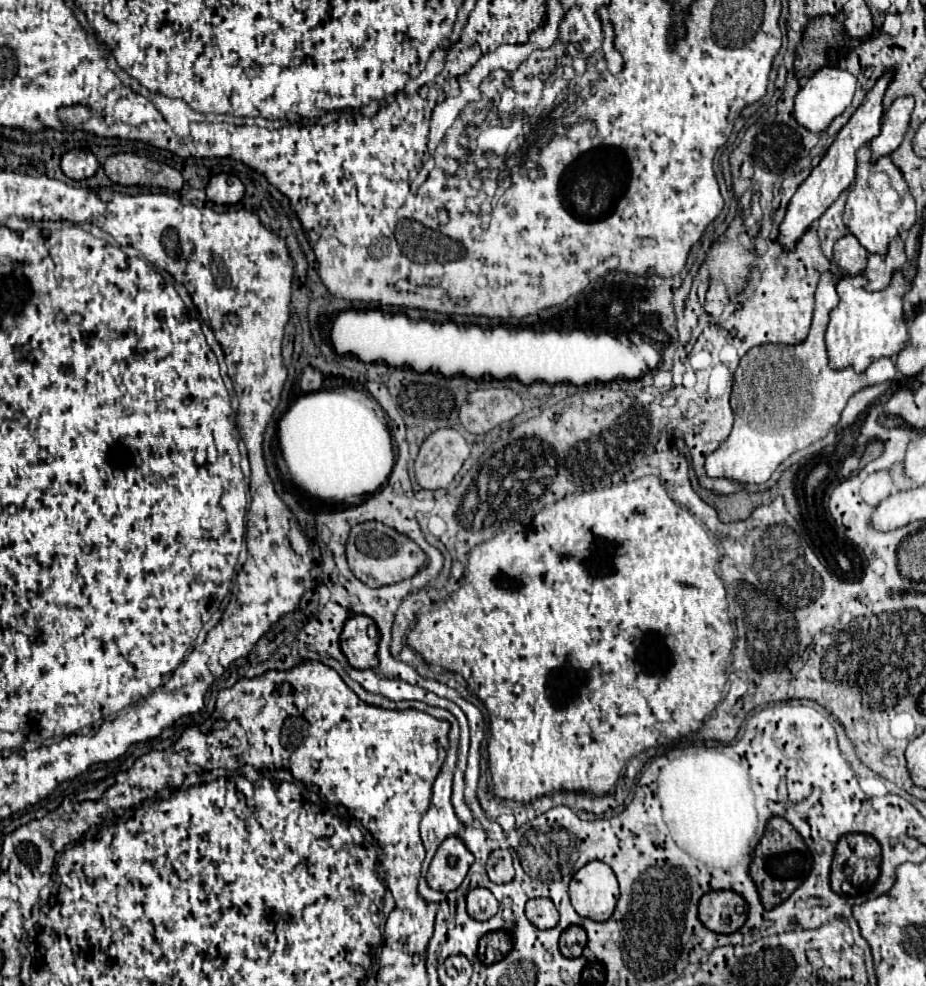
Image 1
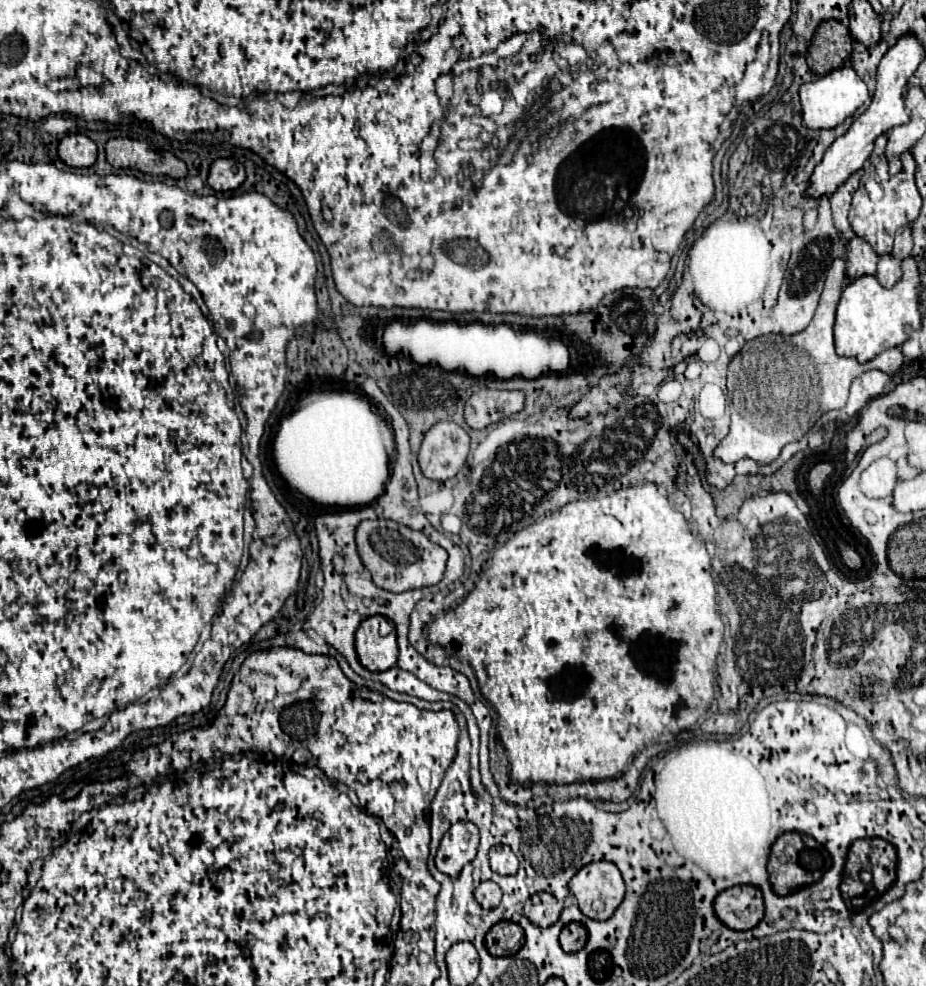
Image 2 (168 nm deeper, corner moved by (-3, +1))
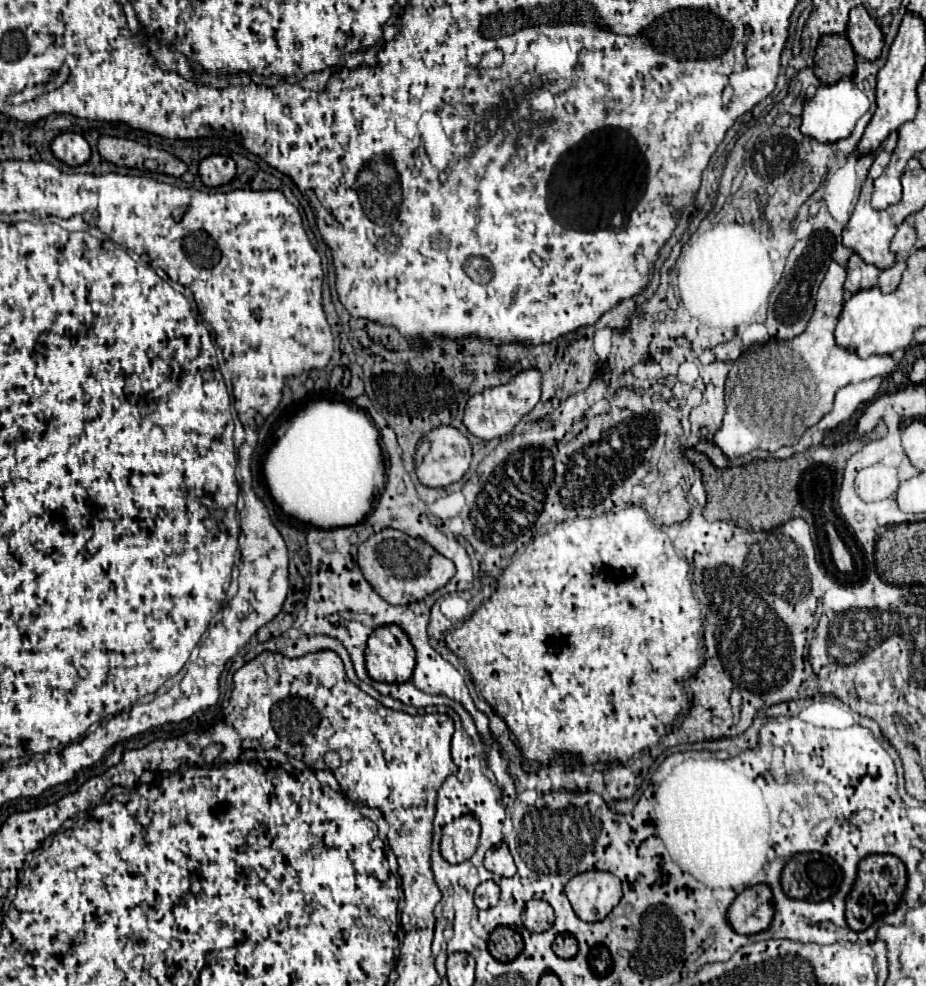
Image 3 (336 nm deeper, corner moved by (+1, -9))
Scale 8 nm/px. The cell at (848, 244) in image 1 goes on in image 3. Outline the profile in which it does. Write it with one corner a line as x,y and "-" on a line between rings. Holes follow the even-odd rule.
852,254
848,264
848,278
846,278
846,288
850,292
858,292
864,288
874,288
878,284
878,274
880,270
872,264
866,264
858,254

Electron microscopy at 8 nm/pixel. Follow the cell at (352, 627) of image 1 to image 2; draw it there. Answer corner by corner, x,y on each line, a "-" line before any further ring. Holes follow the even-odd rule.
370,616
360,624
356,632
356,652
358,652
360,664
372,672
388,670
398,662
396,632
390,632
388,636
380,636
378,628
382,620
386,618

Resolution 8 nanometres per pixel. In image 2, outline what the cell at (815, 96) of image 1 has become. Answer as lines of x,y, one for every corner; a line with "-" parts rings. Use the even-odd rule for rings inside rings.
844,66
832,70
826,76
820,76
816,82
808,82
800,86
800,102
802,102
802,118
808,128
836,128
846,118
850,118
868,98
868,88
862,78
854,72
854,68

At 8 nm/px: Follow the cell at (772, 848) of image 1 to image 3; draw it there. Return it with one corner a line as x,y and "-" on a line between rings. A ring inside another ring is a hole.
796,854
782,870
782,890
790,898
820,902
830,898
840,884
838,864
822,854

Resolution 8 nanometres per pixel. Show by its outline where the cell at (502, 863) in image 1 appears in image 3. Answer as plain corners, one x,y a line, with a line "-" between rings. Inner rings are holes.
502,842
494,848
490,848
486,852
486,858
484,858
484,866
488,872
492,872
494,876
498,878
510,878
516,874
516,866
514,866
514,860
508,852
508,846

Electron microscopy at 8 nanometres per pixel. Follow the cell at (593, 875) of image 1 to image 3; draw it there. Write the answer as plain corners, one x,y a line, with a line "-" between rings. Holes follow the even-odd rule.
590,870
574,876
564,888
576,916
588,924
602,922
622,900
620,880
610,872

